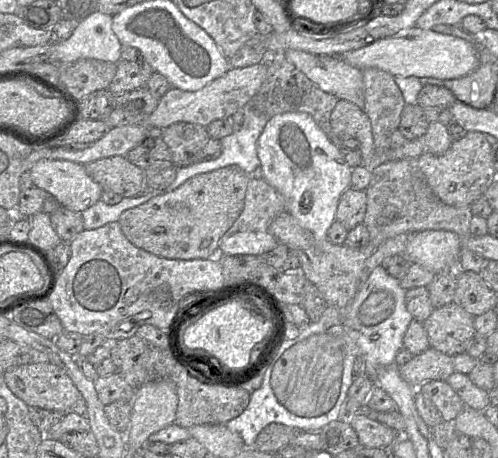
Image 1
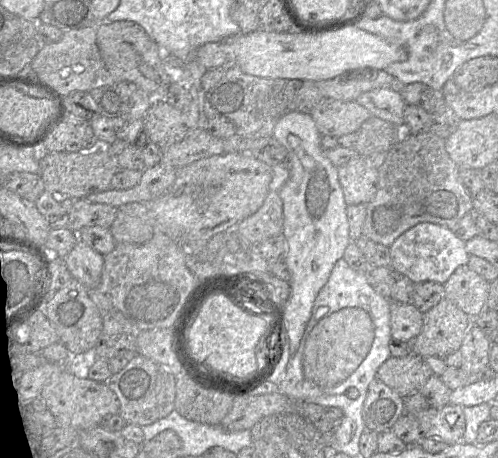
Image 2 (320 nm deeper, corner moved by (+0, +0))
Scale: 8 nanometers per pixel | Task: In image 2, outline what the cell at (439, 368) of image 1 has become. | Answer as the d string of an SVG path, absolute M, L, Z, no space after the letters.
M409 353L386 359L377 369L376 379L404 397L420 391L431 374L424 358Z

